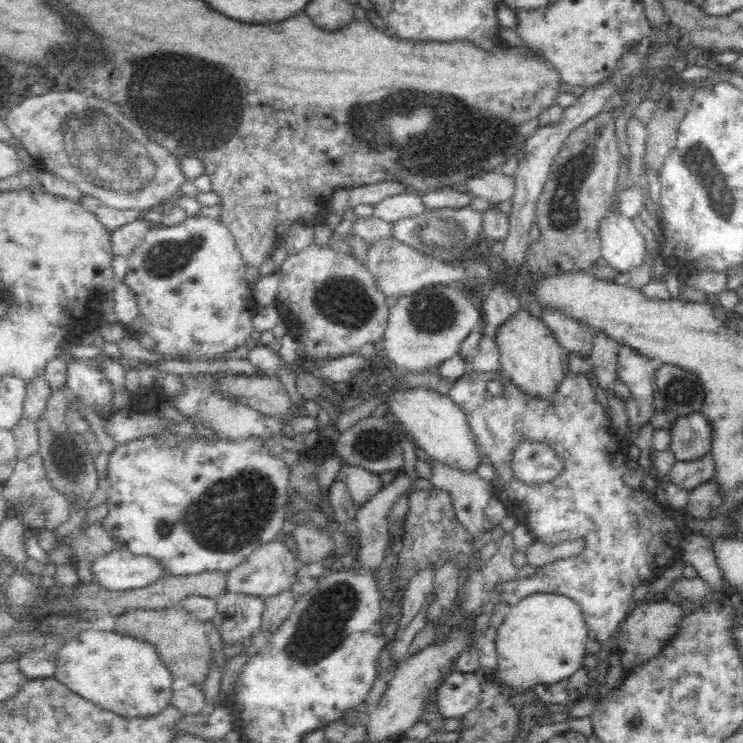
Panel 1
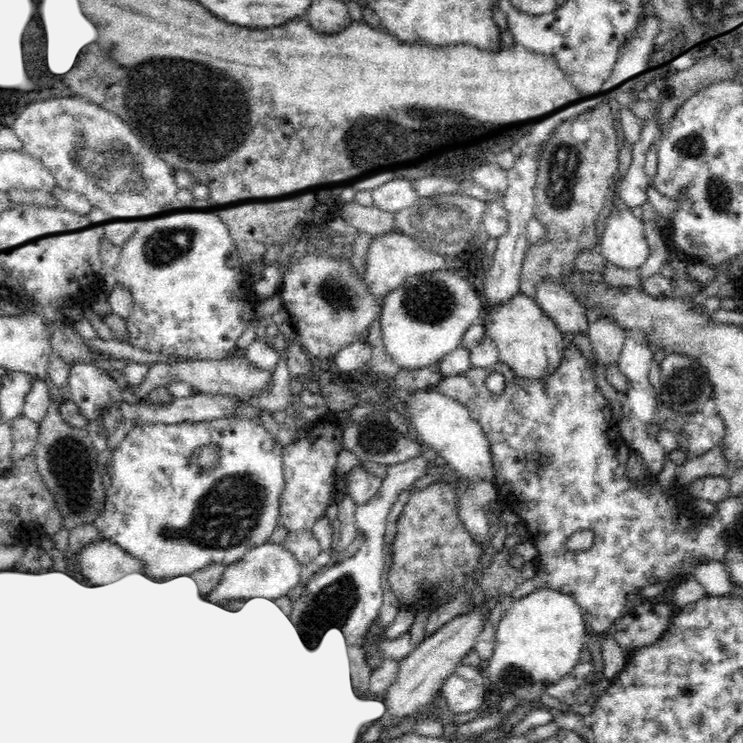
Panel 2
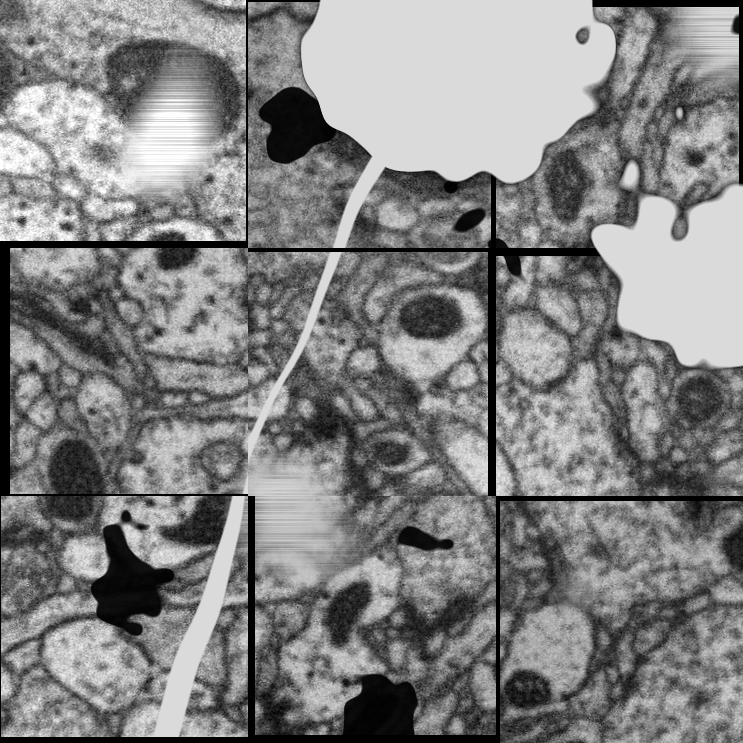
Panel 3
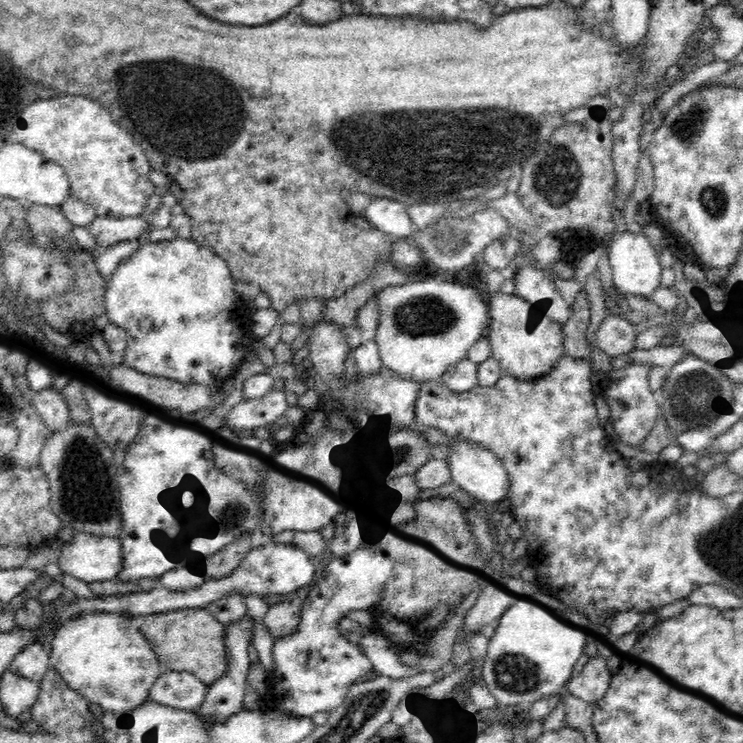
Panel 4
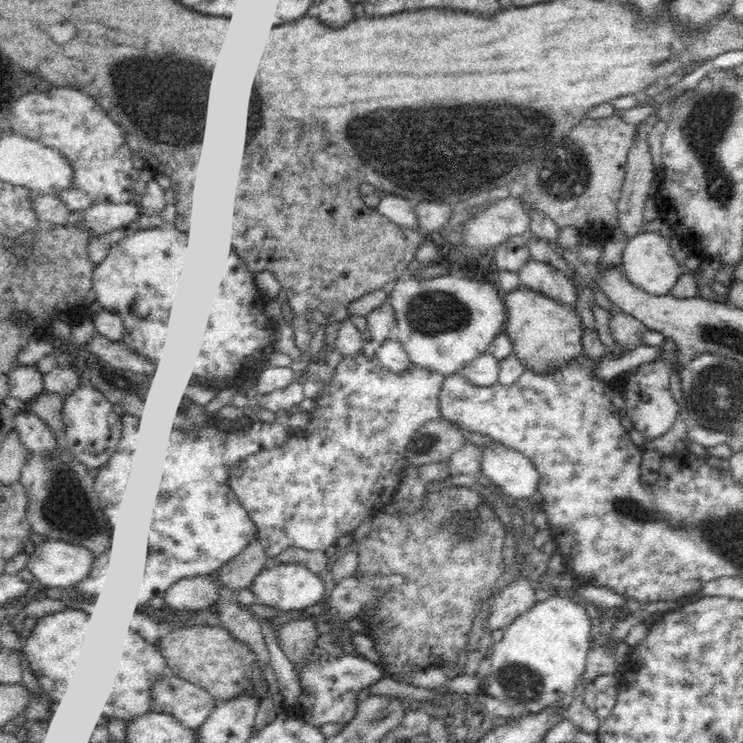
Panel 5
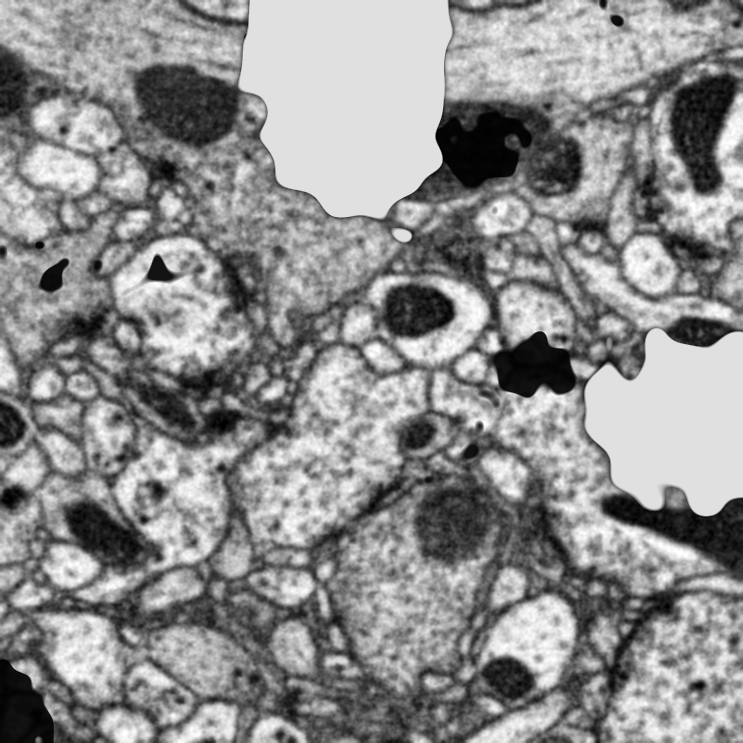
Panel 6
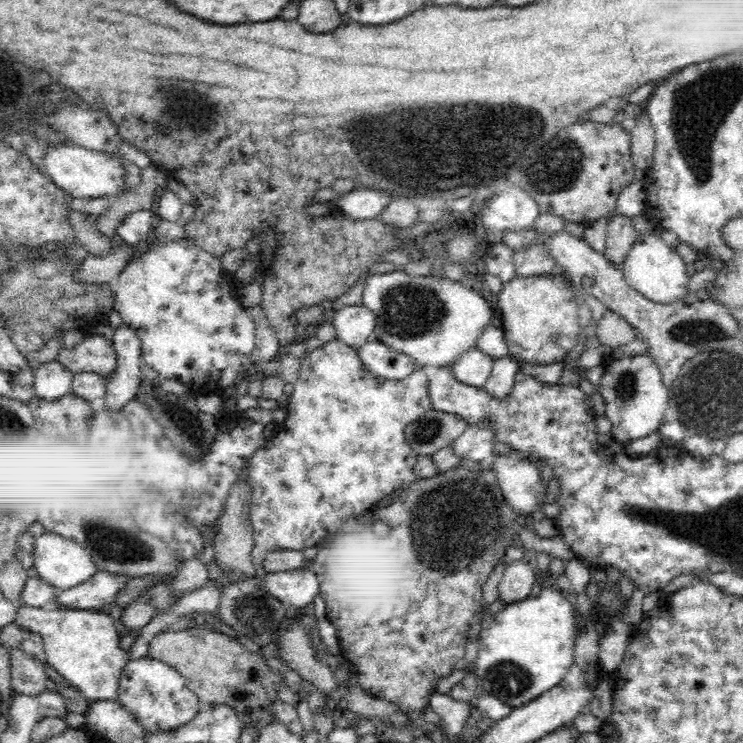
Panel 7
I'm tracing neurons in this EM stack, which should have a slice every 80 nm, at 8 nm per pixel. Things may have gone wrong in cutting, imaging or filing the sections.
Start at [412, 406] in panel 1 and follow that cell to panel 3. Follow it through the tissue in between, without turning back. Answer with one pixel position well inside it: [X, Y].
[476, 459]

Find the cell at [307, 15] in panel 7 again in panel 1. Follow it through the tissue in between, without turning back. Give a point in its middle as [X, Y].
[332, 12]

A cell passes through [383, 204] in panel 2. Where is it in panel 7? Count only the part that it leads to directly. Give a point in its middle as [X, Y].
[362, 205]

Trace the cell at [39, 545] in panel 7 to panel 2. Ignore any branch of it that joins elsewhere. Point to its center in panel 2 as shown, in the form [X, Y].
[109, 567]

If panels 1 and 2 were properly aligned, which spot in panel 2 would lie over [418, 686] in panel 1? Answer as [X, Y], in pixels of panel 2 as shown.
[417, 683]

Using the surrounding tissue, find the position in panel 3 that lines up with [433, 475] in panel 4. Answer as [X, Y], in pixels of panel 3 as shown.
[443, 471]

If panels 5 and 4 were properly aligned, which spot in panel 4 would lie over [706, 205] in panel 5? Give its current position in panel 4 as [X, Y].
[695, 207]

